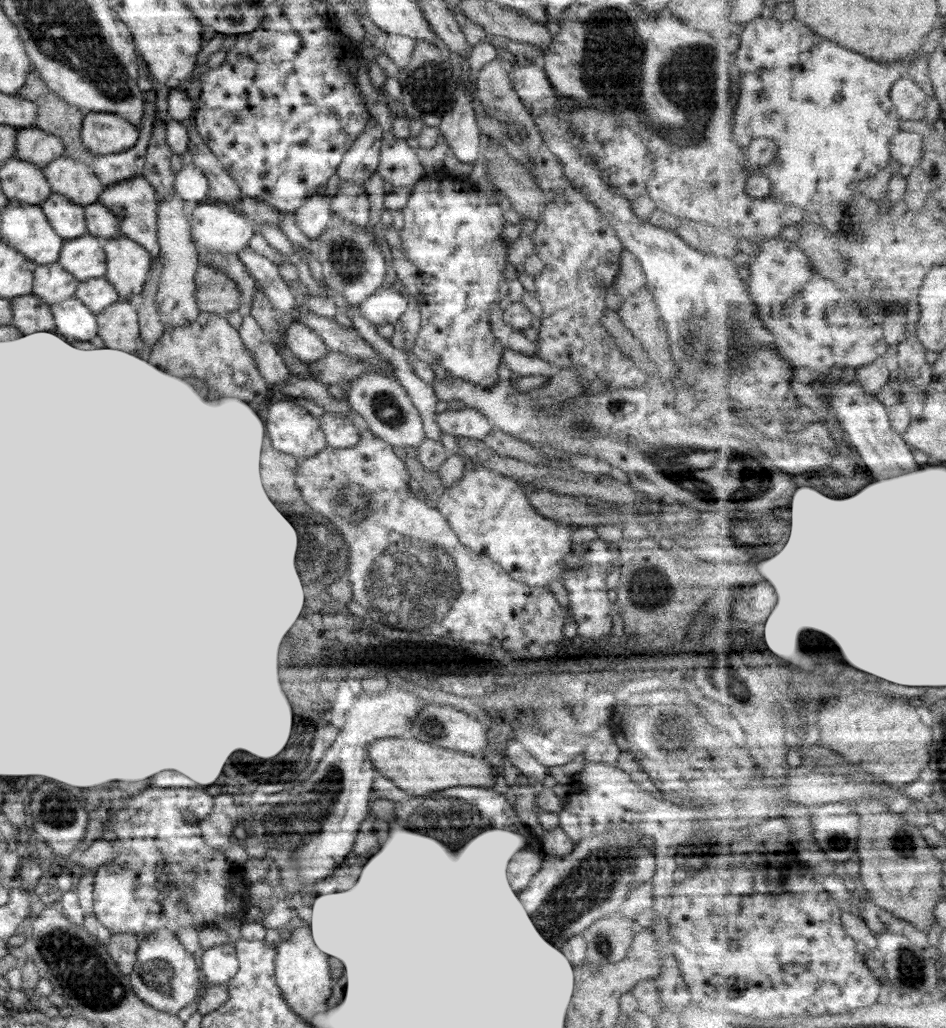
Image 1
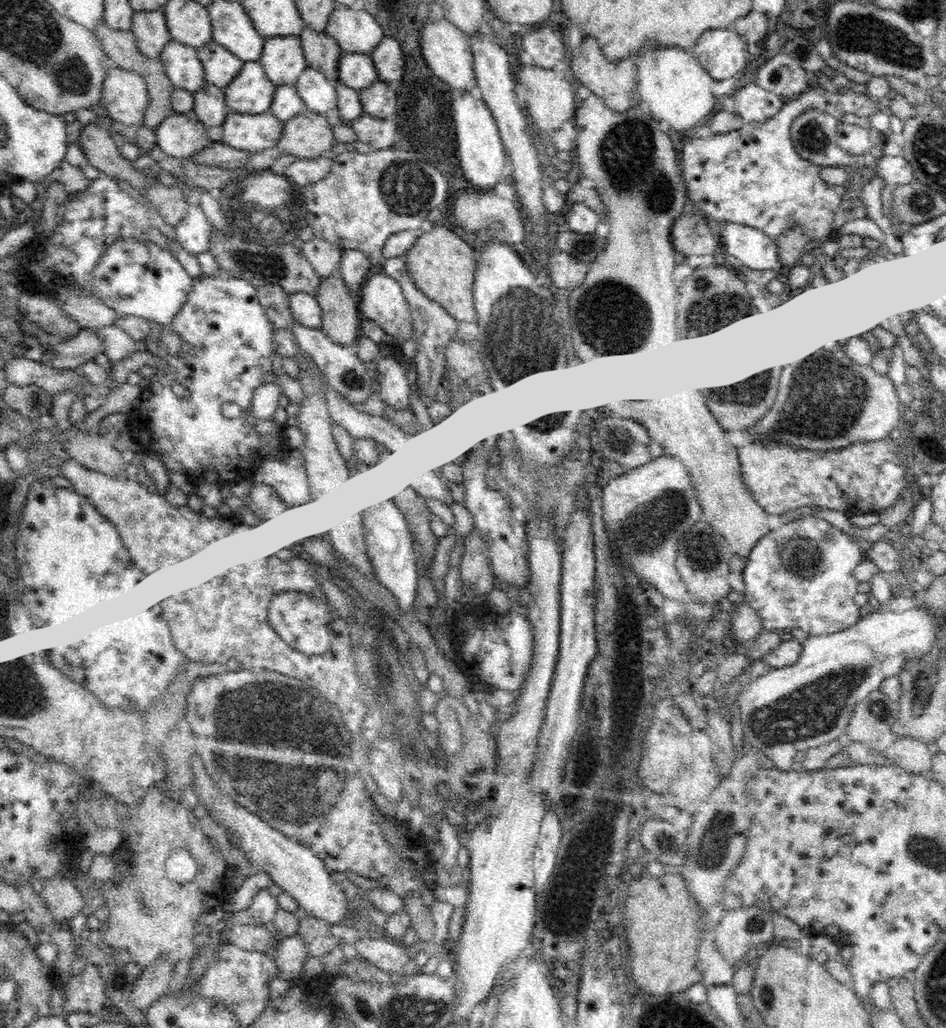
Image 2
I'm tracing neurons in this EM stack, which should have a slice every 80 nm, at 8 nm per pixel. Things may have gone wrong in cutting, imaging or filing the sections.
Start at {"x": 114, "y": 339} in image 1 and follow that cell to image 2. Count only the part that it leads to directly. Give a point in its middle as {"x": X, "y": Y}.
{"x": 309, "y": 135}

